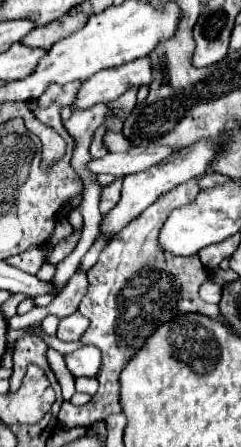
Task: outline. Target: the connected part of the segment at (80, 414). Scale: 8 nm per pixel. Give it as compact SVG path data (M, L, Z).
M191 179L175 187L171 193L159 197L159 201L147 207L135 221L131 221L131 225L127 225L127 229L121 229L111 239L111 243L99 255L99 261L89 269L89 289L81 299L79 313L87 317L91 325L83 333L81 343L101 349L103 367L97 377L99 391L87 405L75 407L69 401L61 405L59 421L65 425L63 429L77 425L89 427L121 411L119 375L159 325L185 313L201 313L211 319L219 317L219 307L201 301L197 295L199 285L209 279L207 269L199 261L199 255L195 253L189 257L177 257L159 249L159 229L163 227L163 221L179 205L189 205L195 201L197 193L197 179Z

